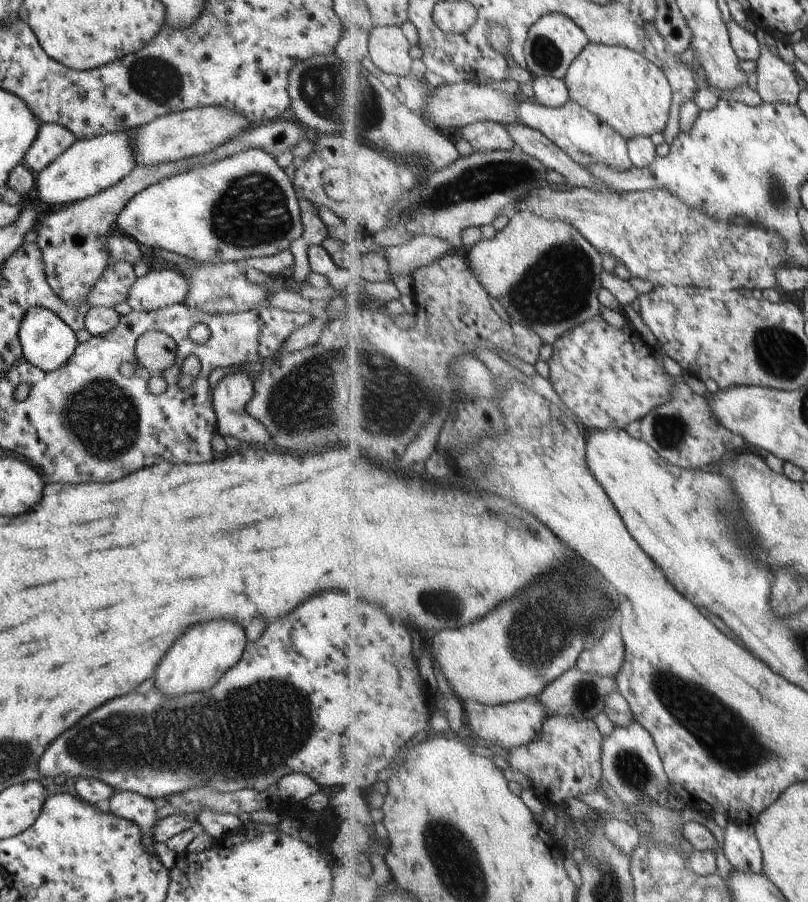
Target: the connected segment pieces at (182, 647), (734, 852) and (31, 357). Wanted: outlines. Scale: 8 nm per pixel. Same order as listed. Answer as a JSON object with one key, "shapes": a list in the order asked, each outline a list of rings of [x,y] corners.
{"shapes":[[[[219,620],[193,626],[181,638],[177,638],[161,658],[153,672],[153,686],[160,695],[173,697],[209,690],[241,658],[245,643],[243,630],[235,622]]],[[[729,821],[725,828],[723,850],[735,870],[764,872],[764,854],[754,825]]],[[[31,307],[23,313],[18,326],[17,345],[22,350],[23,358],[40,371],[49,372],[60,368],[73,354],[77,343],[76,334],[49,309]]]]}

